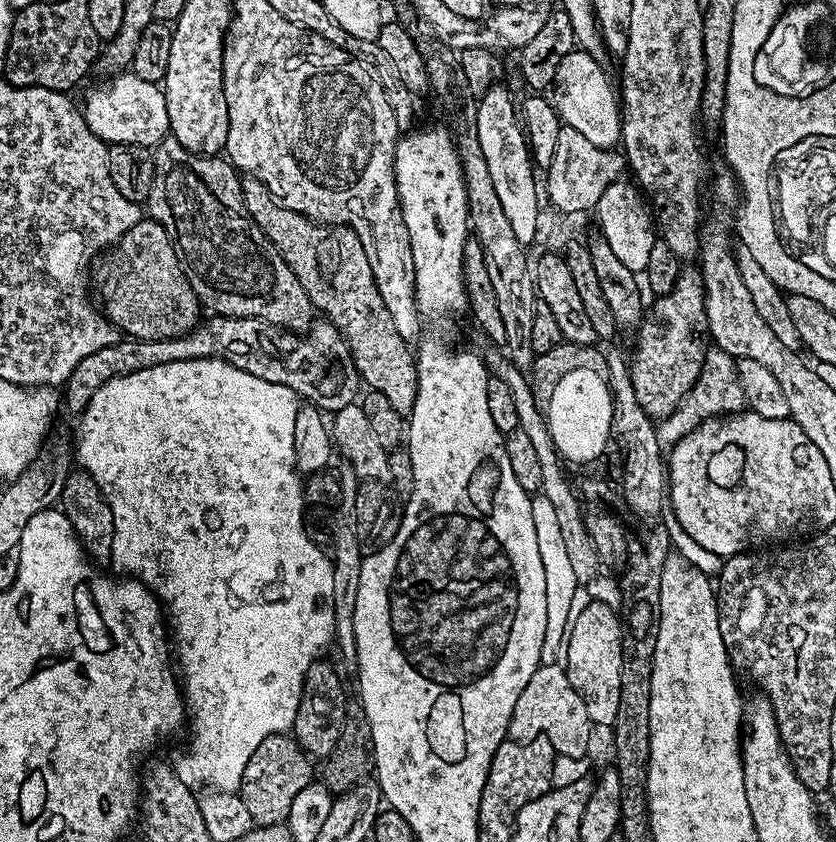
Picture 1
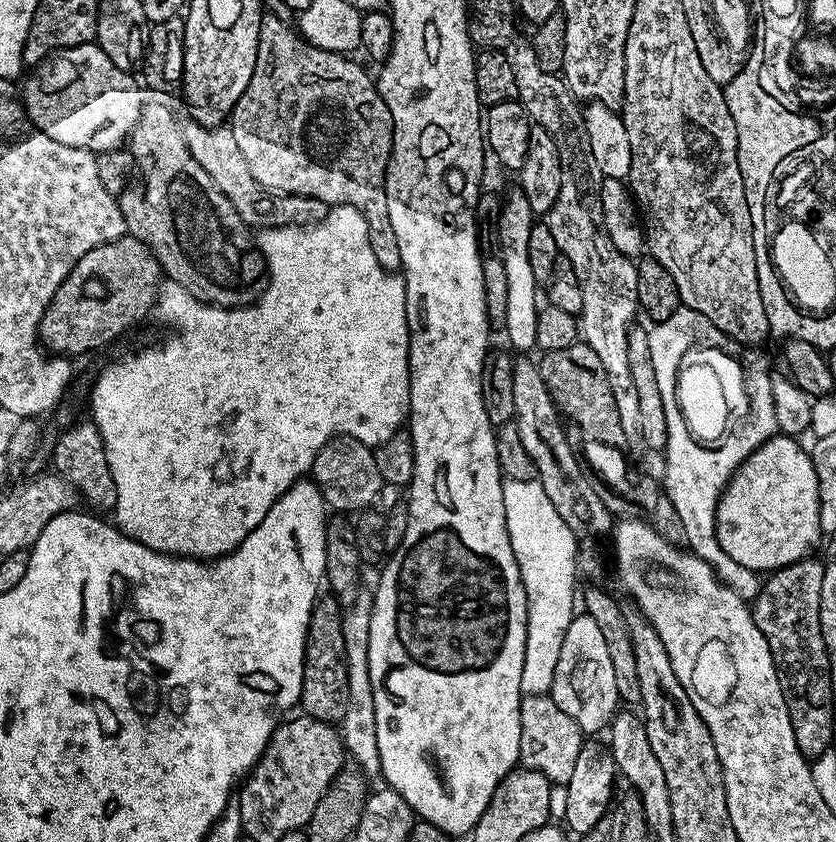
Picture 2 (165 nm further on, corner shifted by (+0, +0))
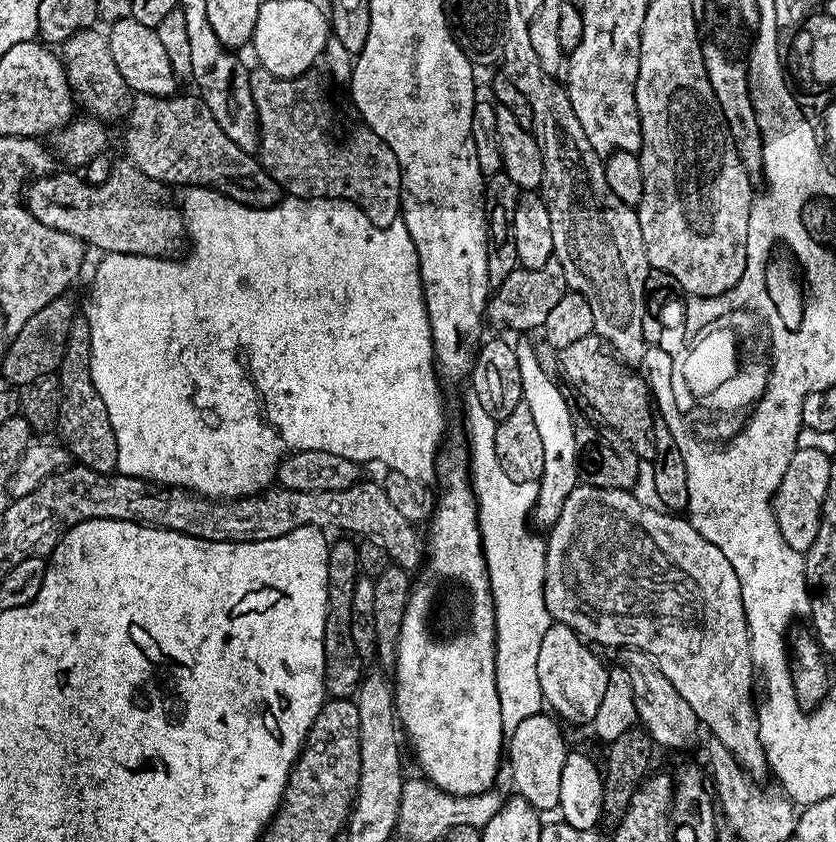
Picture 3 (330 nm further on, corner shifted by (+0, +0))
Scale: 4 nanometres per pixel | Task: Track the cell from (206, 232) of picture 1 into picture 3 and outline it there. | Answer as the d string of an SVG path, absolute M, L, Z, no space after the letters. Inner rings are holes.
M131 162L117 163L112 173L101 184L85 182L75 171L53 171L47 176L35 177L26 188L26 207L38 222L50 226L59 232L78 236L85 245L101 248L101 253L117 252L135 256L162 256L172 258L180 247L186 244L186 225L181 209L172 205L168 197L169 189L160 181L142 174Z

